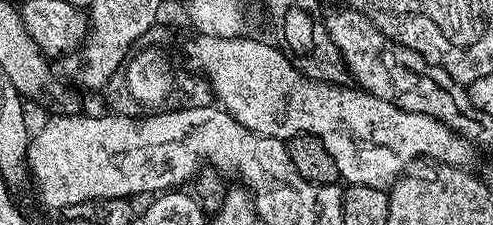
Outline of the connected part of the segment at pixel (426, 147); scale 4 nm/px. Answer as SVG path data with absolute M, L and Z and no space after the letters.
M195 35L195 40L190 40L186 44L186 60L195 68L194 72L200 74L201 78L210 84L213 92L213 99L225 110L229 116L236 118L236 122L240 122L240 126L244 126L250 132L255 132L258 136L271 136L283 142L289 142L293 136L315 136L316 139L324 146L330 154L332 160L336 162L339 177L347 185L363 184L364 186L372 186L373 188L389 189L395 184L399 176L407 171L409 164L414 164L423 156L426 160L434 160L438 164L448 164L452 168L471 167L474 156L476 157L476 149L473 144L468 143L460 134L456 134L444 122L440 122L436 118L432 118L428 114L416 114L404 110L400 106L392 106L392 102L384 102L379 96L374 96L370 92L363 92L357 87L343 86L340 84L326 84L322 80L310 80L303 72L299 72L294 67L294 61L281 47L273 48L270 44L265 44L262 40L249 40L249 35L240 36L203 36Z

